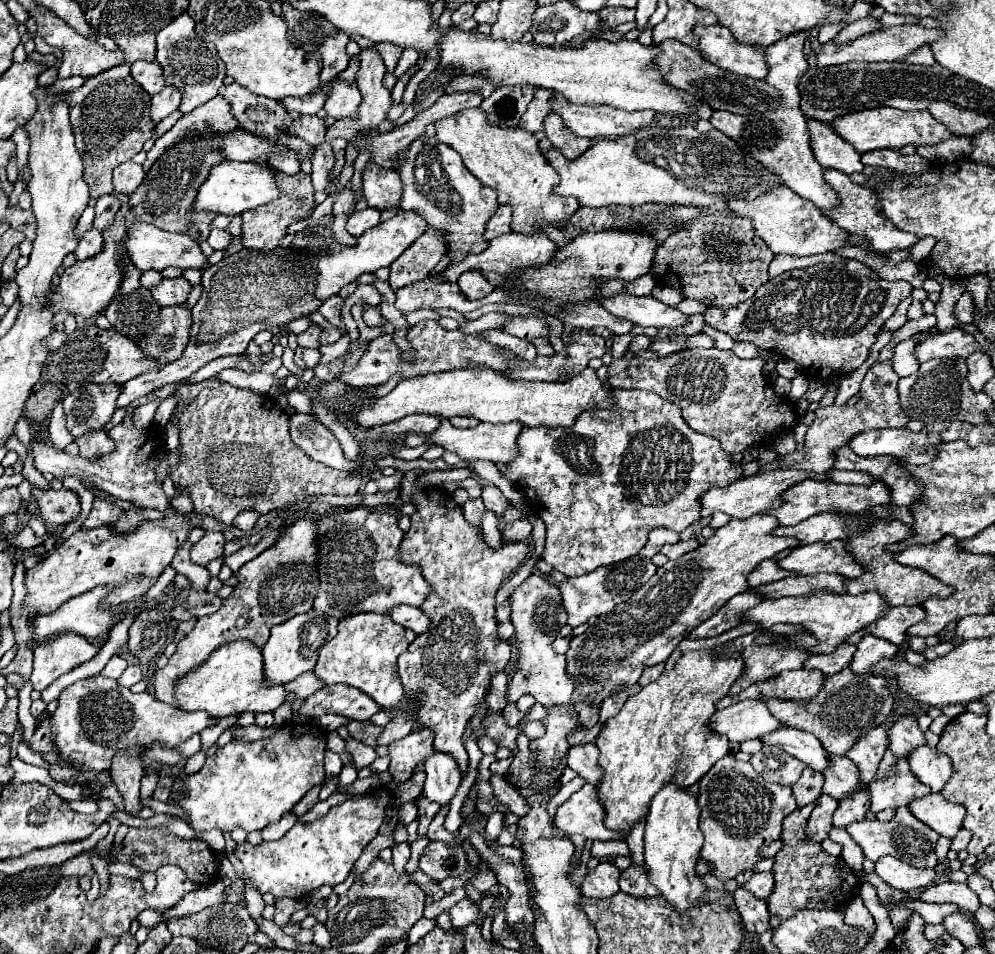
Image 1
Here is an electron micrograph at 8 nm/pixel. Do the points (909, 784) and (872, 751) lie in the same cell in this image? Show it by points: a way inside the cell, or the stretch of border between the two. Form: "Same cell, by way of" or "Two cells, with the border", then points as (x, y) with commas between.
Two cells, with the border (866, 786), (870, 784), (870, 782), (872, 782), (874, 778), (876, 778), (877, 767), (880, 765), (880, 762), (882, 761), (884, 754), (889, 749)

